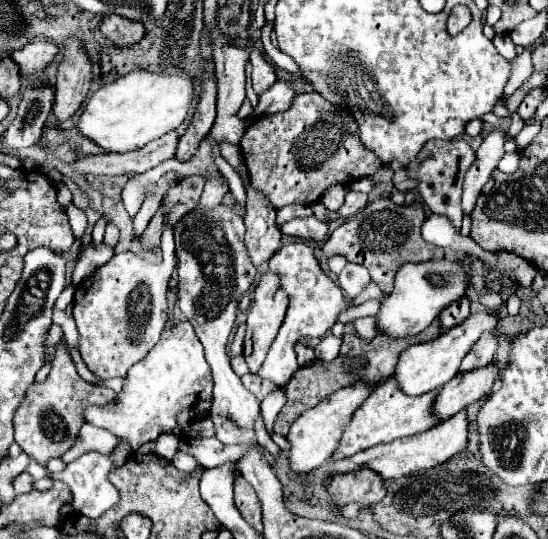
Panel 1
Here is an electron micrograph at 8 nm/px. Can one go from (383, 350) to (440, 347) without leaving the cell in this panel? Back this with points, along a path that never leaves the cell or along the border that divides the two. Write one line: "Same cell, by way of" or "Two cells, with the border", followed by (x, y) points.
Two cells, with the border (393, 376), (400, 355), (410, 345), (434, 340), (443, 333), (443, 330)

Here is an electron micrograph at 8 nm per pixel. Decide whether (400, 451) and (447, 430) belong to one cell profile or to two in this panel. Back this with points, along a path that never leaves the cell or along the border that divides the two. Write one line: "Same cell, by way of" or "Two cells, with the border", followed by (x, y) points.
Same cell, by way of (424, 447)

